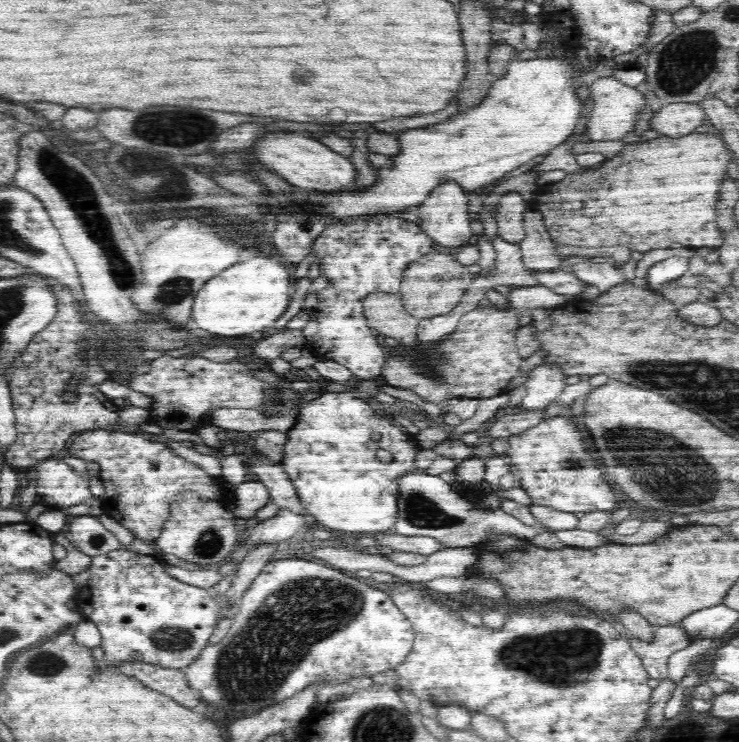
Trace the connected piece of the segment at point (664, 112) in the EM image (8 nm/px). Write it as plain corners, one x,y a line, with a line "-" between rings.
692,103
664,104
650,119
652,129
672,138
686,136
702,124
707,124
705,109

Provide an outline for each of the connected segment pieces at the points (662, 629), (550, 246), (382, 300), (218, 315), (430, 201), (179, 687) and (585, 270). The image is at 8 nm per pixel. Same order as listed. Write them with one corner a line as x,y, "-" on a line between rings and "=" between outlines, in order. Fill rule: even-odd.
679,623
668,626
654,626
652,640
638,640
629,635
629,643
639,655
644,668
652,680
668,678
668,659
670,656
691,644
689,636
=
529,204
523,212
522,224
526,236
519,247
525,266
533,271
562,269
561,259
555,254
555,242
544,226
542,213
=
399,292
368,295
363,304
370,328
375,328
385,337
396,338
400,345
408,348
416,348
421,343
417,335
419,320
406,312
=
248,258
233,264
214,276
194,296
192,318
200,330
218,336
238,336
262,330
282,316
290,298
290,274
286,268
272,258
=
454,182
440,184
440,188
436,188
432,194
428,194
426,202
418,206
420,208
418,214
419,227
431,240
440,246
446,246
446,248
458,248
458,246
466,245
466,243
472,243
475,237
470,227
471,213
468,212
470,200
468,193
458,184
454,184
=
127,661
116,665
126,676
132,676
148,688
169,696
184,708
194,708
200,701
200,691
190,687
183,669
=
580,262
572,265
572,272
578,280
597,286
601,293
606,292
614,285
627,281
622,275
619,264
613,262

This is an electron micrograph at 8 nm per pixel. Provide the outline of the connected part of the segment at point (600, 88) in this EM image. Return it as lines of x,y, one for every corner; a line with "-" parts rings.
600,77
589,85
590,113
586,116
586,126
583,130
585,136
594,142
606,141
608,144
618,144
623,136
632,132
635,118
641,113
641,110
650,106
647,99
636,87
624,85
615,77

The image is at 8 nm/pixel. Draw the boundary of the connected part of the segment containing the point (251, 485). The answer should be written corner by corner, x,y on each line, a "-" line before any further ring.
252,476
235,486
230,512
235,518
243,518
246,521
252,520
257,518
257,512
268,502
271,502
268,488
259,479

